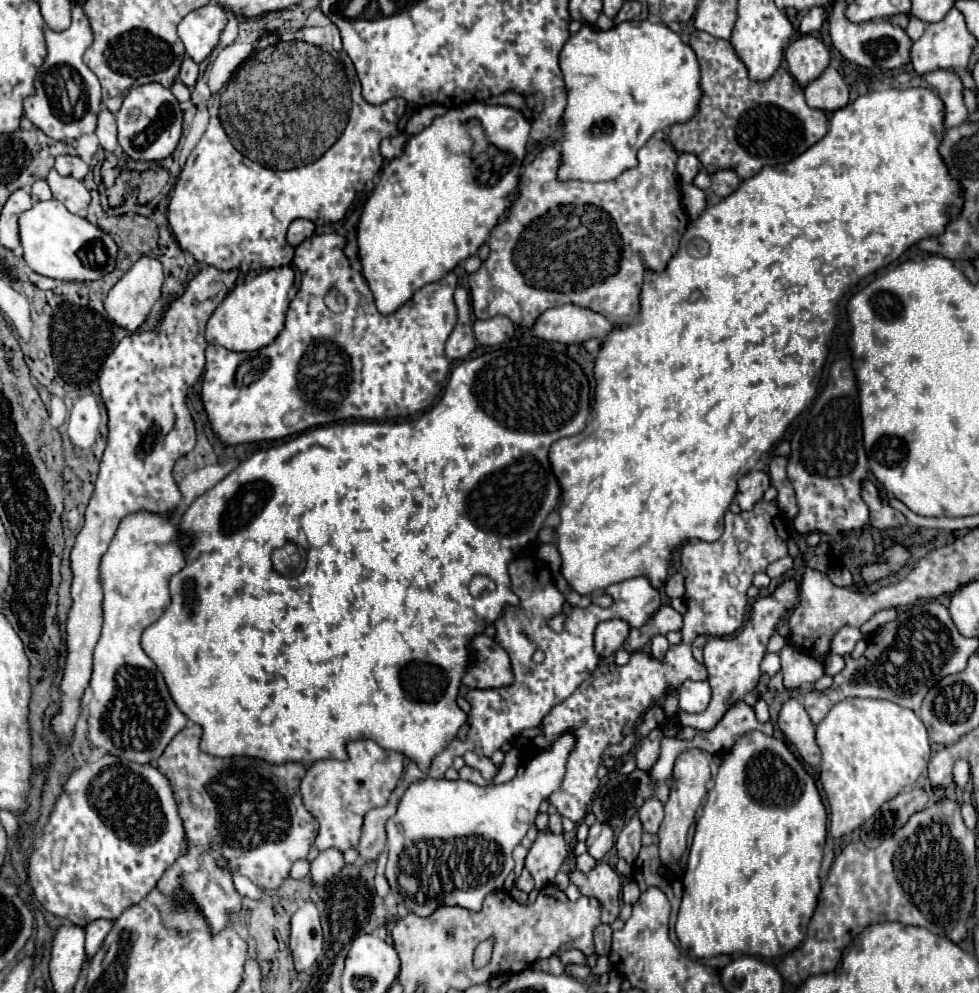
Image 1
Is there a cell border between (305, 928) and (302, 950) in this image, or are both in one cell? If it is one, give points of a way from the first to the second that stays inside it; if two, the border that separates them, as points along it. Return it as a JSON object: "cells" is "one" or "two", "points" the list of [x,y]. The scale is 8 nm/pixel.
{"cells":"one","points":[[301,939]]}

